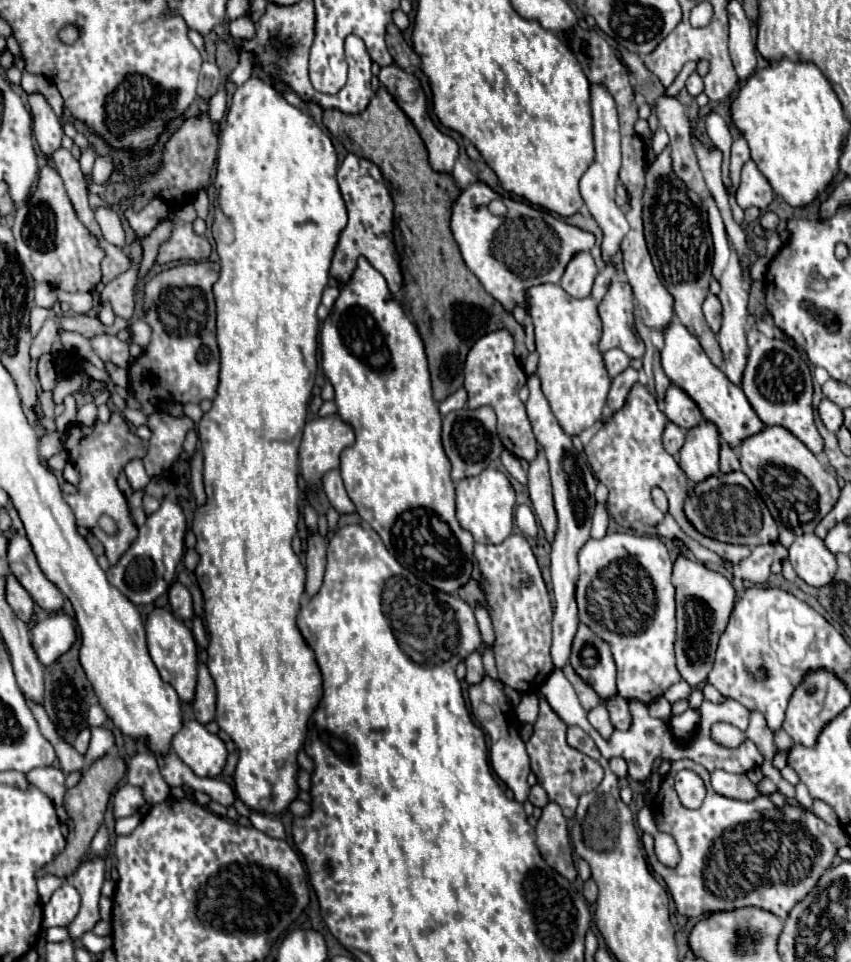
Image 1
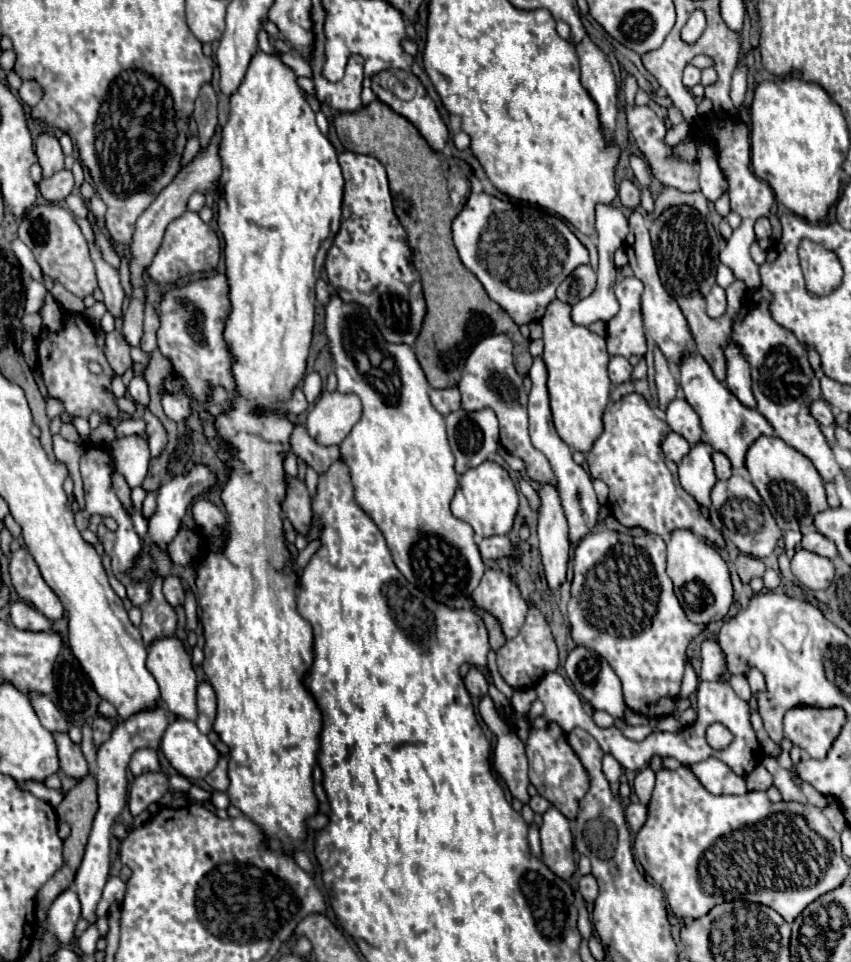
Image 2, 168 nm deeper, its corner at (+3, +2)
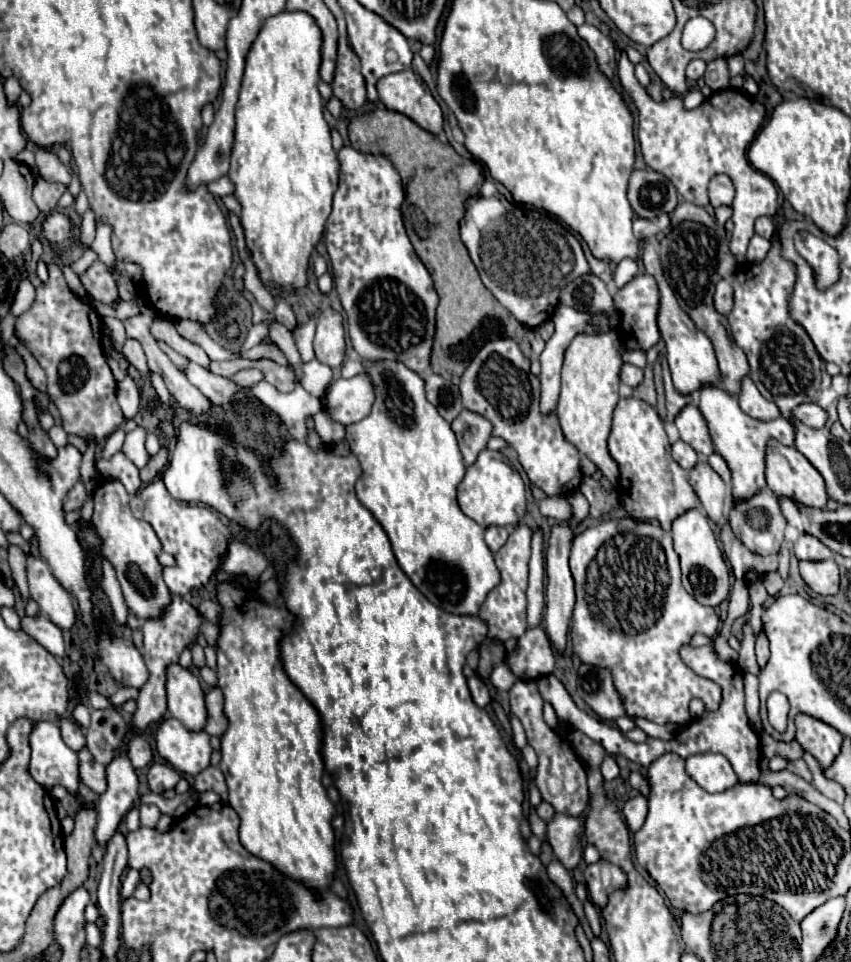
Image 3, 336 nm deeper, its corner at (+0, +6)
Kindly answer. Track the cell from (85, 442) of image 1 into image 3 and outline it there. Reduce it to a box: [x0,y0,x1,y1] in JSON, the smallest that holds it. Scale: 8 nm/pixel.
[93,480,171,620]

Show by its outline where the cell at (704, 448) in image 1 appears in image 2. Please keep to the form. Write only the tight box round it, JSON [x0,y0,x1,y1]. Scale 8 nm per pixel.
[678,442,716,504]

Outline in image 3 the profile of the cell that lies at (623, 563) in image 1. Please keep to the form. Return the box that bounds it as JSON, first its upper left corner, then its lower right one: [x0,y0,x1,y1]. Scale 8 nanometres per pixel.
[569,518,719,724]

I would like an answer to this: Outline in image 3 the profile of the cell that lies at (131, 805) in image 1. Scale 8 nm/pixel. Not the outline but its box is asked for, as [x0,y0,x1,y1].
[147,762,181,794]

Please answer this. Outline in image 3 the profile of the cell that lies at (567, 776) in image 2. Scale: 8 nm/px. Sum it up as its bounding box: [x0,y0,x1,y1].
[509,680,589,816]

